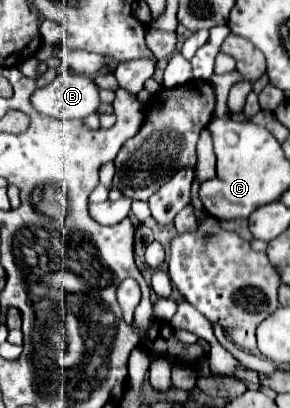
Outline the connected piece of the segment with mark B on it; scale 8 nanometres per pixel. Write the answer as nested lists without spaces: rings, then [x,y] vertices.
[[[60,71],[58,77],[30,97],[32,105],[42,113],[56,119],[84,119],[98,111],[100,89],[84,75]]]

